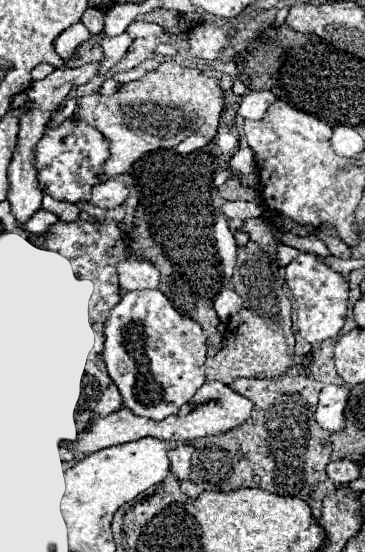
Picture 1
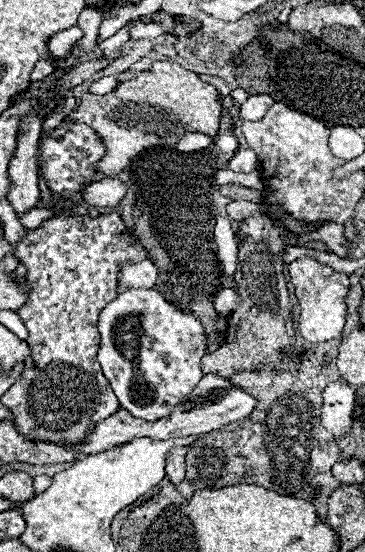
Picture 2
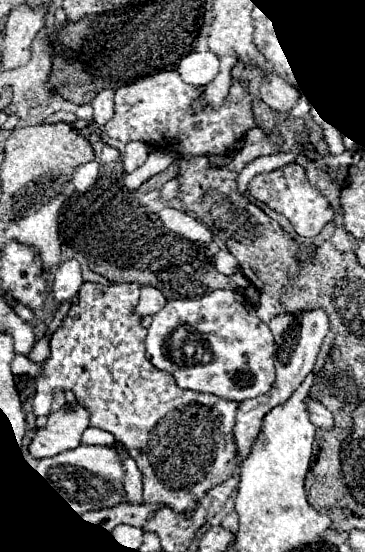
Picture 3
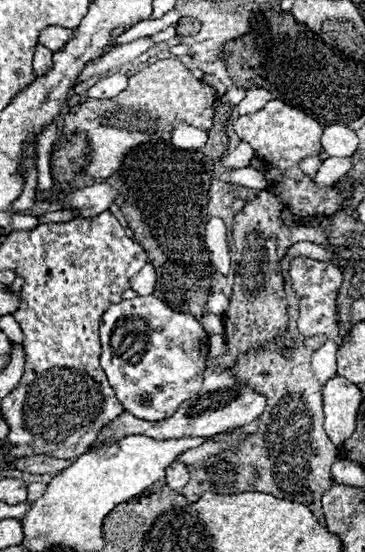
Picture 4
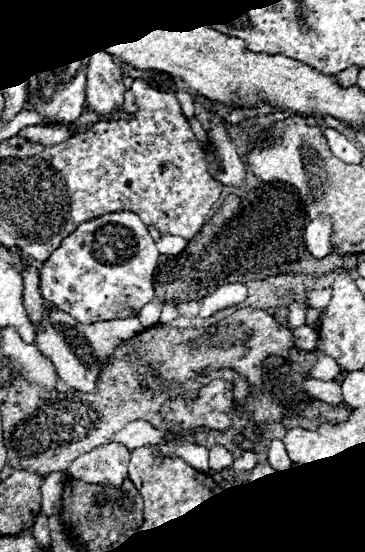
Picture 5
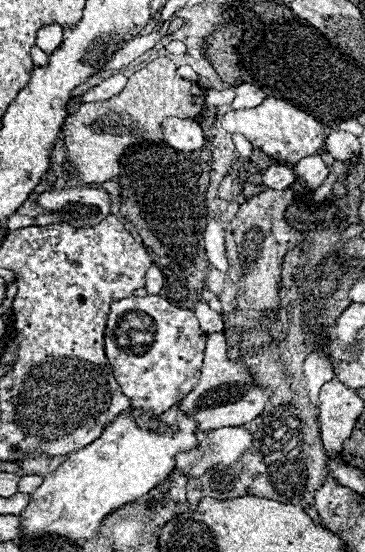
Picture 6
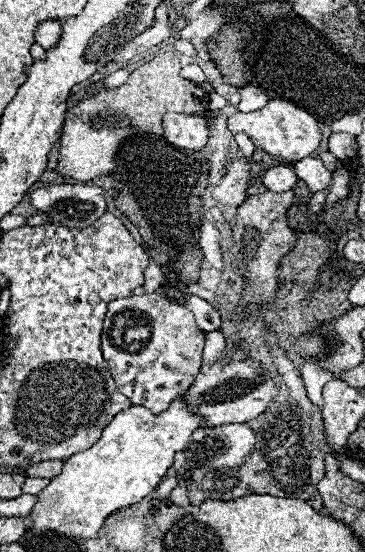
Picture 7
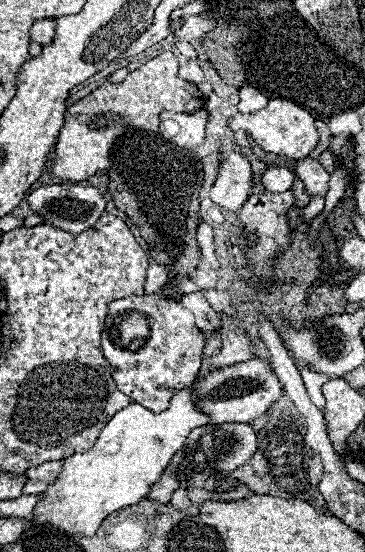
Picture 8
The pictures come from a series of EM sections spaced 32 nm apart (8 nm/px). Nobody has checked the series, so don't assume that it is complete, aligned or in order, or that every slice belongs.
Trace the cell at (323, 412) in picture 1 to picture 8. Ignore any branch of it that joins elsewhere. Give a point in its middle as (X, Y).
(345, 407)

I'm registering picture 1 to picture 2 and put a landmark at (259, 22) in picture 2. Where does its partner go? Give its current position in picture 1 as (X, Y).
(258, 17)

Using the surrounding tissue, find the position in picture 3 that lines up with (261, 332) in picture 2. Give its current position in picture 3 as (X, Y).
(275, 260)

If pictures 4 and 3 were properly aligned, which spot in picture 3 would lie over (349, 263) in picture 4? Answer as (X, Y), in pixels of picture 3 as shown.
(295, 153)

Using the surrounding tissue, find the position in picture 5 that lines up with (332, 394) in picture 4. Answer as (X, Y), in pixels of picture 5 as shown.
(112, 451)

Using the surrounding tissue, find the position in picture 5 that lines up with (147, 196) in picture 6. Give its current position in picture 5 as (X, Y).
(251, 216)

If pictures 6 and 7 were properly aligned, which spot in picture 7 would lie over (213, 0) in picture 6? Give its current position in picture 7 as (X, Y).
(223, 3)

